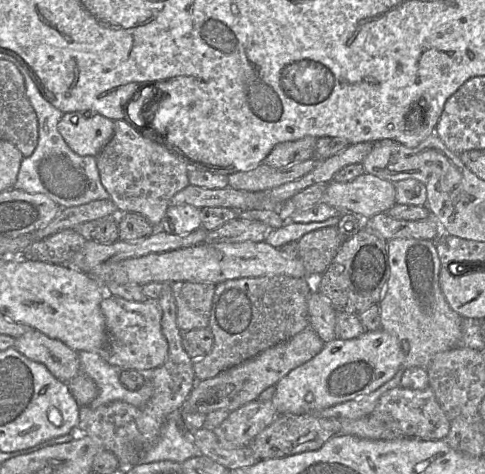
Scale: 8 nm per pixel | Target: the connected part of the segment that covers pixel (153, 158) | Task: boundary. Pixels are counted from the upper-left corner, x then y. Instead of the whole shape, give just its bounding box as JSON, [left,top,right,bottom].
[95,119,190,228]

